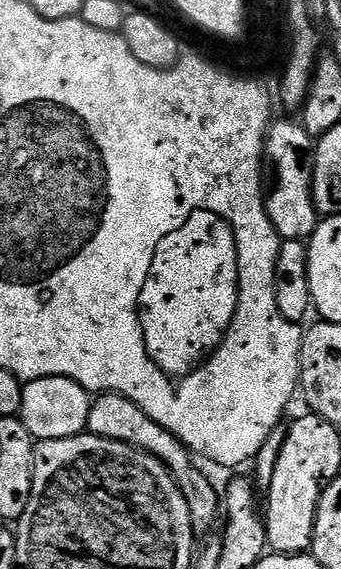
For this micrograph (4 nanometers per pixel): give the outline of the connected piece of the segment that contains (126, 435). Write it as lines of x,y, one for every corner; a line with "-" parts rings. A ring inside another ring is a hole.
101,393
90,402
89,405
89,426
88,434
102,435
104,439
117,439
121,443
130,443
131,446
137,447
140,451
145,451
149,455
154,455
162,465
165,466
170,473
173,474
175,482
181,486
183,497
189,506
189,512
193,518
194,532
201,533
205,531
213,522
219,519
219,491
213,488
213,483
196,467
194,456
188,447
184,447
179,440
172,435
167,429
163,429
155,421
151,421
151,417
147,417
147,413
143,413
143,409
139,409
130,399
116,393

